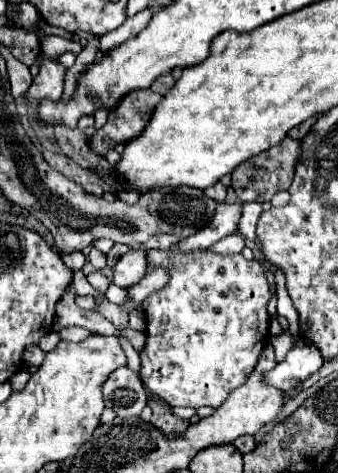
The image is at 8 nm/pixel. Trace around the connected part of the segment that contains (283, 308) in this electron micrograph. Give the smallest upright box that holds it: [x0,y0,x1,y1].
[275,266,299,335]

